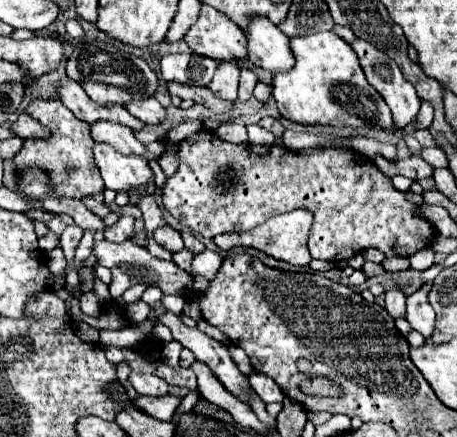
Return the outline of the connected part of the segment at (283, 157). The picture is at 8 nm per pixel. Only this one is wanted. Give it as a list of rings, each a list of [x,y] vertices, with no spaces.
[[[200,129],[176,145],[176,155],[180,159],[178,169],[172,177],[166,179],[166,185],[162,189],[164,209],[172,213],[182,225],[190,227],[196,235],[208,239],[220,233],[248,231],[264,223],[272,215],[300,207],[310,209],[314,215],[312,231],[308,237],[308,249],[312,259],[340,263],[348,261],[350,257],[368,247],[380,249],[386,257],[410,257],[416,251],[428,247],[434,239],[432,225],[426,219],[416,217],[414,205],[406,201],[404,193],[392,187],[390,179],[374,165],[372,159],[352,149],[316,147],[310,153],[302,155],[282,145],[234,145],[218,139],[208,129]]]

